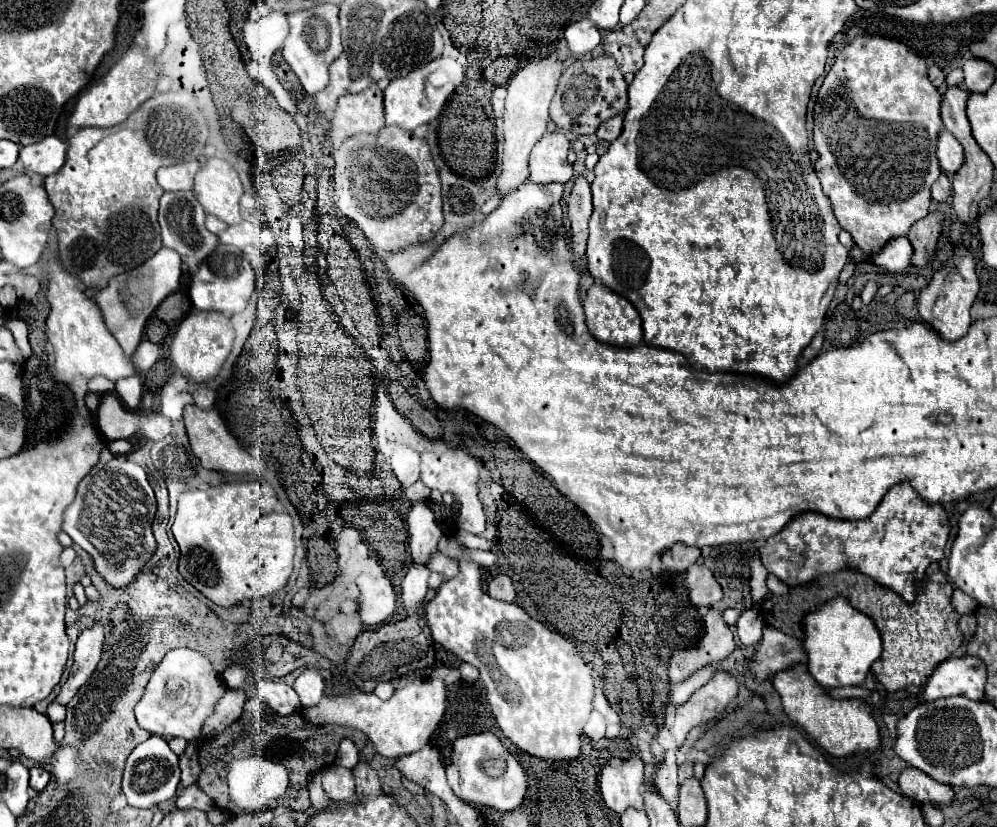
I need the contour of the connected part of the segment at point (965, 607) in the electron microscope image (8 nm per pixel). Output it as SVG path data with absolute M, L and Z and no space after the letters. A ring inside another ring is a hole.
M954 589L954 595L952 595L952 607L956 609L956 613L964 615L964 613L974 613L974 611L978 609L978 603L976 603L972 597L964 595L960 589Z

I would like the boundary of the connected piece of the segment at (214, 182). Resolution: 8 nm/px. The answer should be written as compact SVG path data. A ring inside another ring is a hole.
M218 157L206 159L194 181L194 195L206 213L220 217L228 225L242 221L238 205L242 197L242 183L228 161Z

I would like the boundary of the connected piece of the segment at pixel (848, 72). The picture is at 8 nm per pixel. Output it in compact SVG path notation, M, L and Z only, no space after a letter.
M878 35L876 37L858 37L858 39L854 39L848 47L842 49L842 53L836 57L832 69L824 77L824 83L822 83L820 91L818 91L816 105L814 105L814 151L818 153L814 169L816 169L816 175L818 175L820 183L822 183L822 191L832 201L832 209L834 209L834 215L836 215L840 227L846 229L854 237L856 245L866 255L878 253L888 239L898 237L898 235L906 235L910 225L916 223L918 219L922 219L928 213L928 207L930 207L930 187L932 187L932 183L942 173L940 165L938 165L938 159L936 159L938 135L942 131L940 101L942 101L942 95L938 93L938 89L928 79L928 65L926 65L926 61L920 55L916 55L912 49L908 49L904 43L892 41L892 39L884 39L884 37L878 37Z

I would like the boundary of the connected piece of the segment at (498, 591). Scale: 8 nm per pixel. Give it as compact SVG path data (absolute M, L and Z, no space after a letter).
M496 575L496 577L490 581L490 585L488 585L488 595L494 597L494 599L512 603L512 601L514 601L514 587L512 587L510 577L506 577L506 575Z

